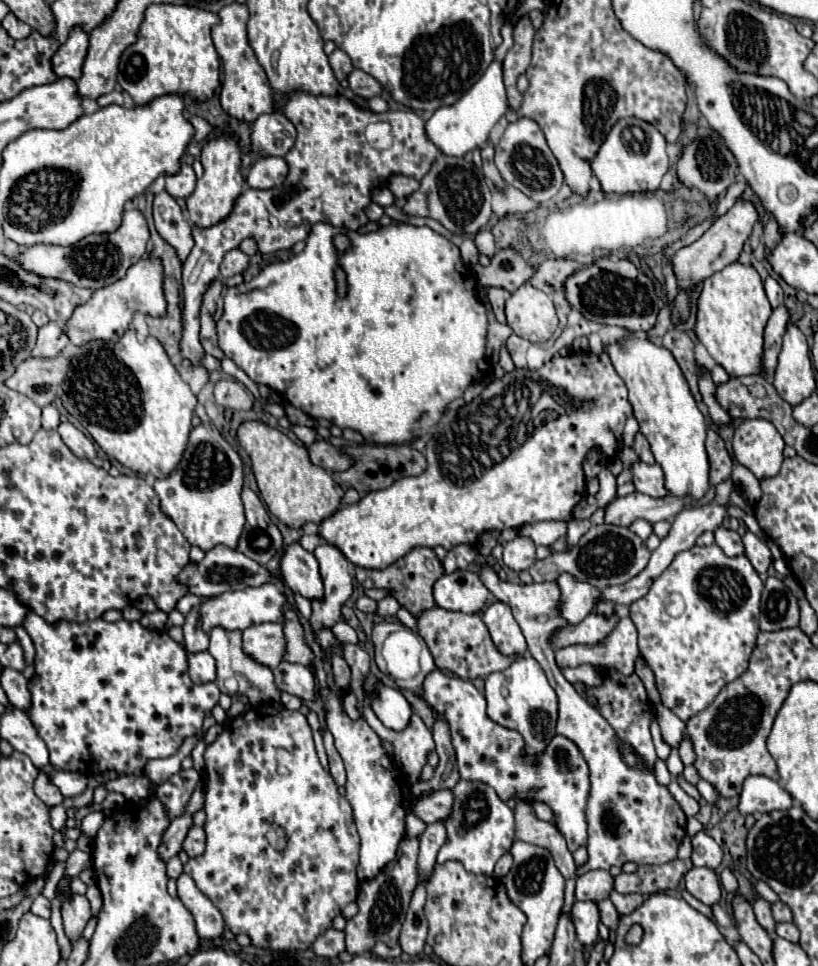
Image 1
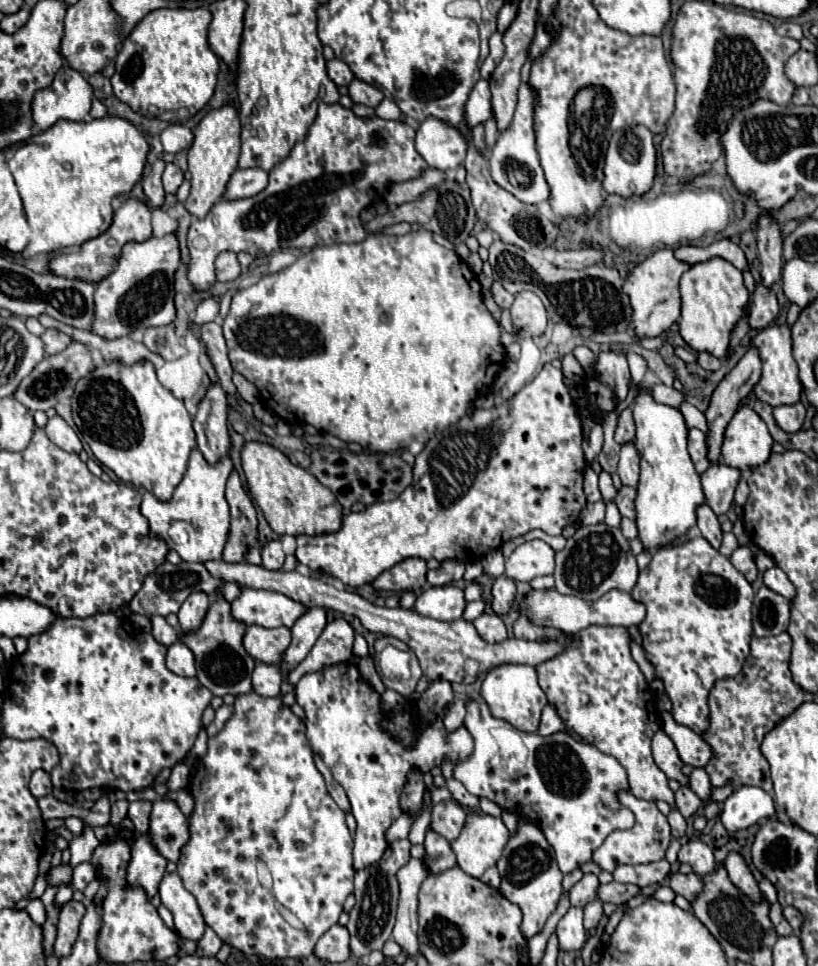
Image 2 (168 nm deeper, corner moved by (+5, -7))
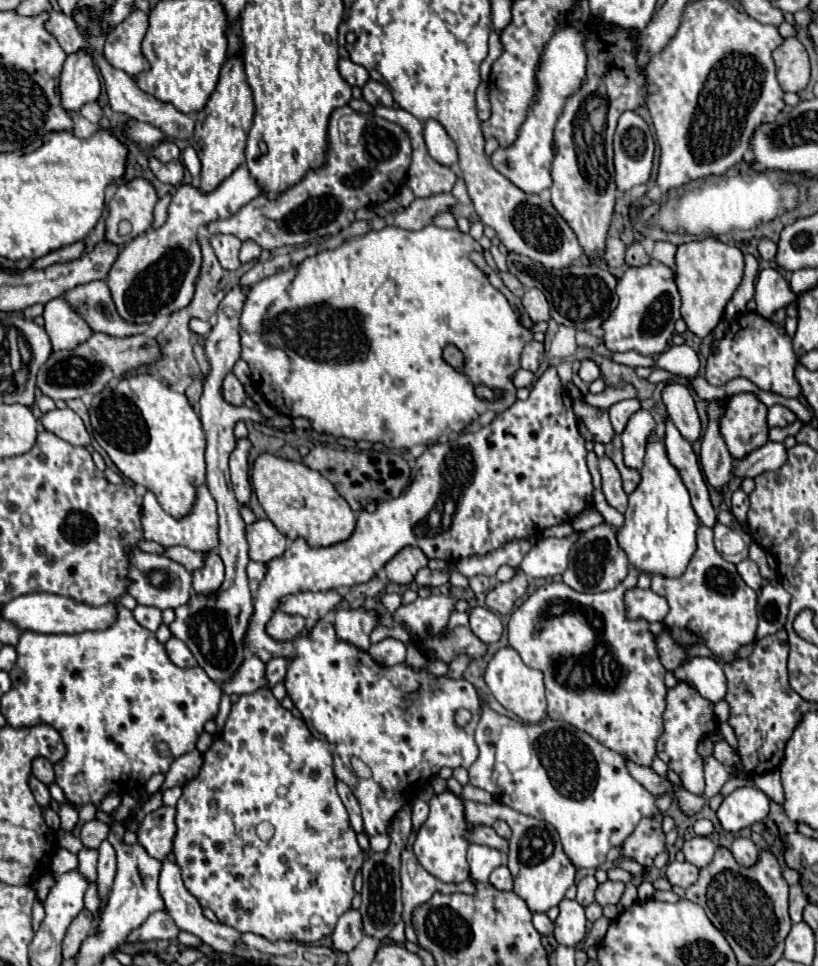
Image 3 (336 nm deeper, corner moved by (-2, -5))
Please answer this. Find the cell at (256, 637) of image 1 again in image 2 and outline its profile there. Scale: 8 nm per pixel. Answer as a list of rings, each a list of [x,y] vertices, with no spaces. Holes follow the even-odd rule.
[[[249,625],[243,639],[247,653],[263,663],[279,663],[279,657],[289,643],[291,643],[289,627],[267,629],[261,625]]]

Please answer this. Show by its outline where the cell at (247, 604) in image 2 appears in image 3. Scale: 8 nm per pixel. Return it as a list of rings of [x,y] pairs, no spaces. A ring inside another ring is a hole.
[[[302,591],[298,595],[282,597],[278,609],[288,615],[300,615],[304,619],[310,617],[310,623],[316,623],[328,611],[332,611],[340,601],[342,601],[342,595],[338,595],[336,591],[328,591],[328,593]]]

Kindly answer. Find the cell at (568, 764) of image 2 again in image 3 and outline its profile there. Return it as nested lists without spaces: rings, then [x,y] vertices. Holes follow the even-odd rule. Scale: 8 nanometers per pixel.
[[[482,705],[476,745],[480,755],[468,769],[470,783],[524,815],[548,821],[558,831],[564,853],[580,869],[602,867],[608,849],[618,847],[642,817],[658,811],[654,795],[630,775],[624,757],[566,721],[546,717],[544,725],[526,727]]]

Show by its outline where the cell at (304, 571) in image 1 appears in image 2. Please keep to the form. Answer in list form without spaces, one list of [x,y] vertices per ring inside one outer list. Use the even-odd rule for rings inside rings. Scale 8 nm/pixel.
[[[269,541],[263,545],[261,549],[261,557],[263,557],[263,567],[265,569],[281,569],[283,561],[285,561],[285,553],[281,549],[281,541]]]

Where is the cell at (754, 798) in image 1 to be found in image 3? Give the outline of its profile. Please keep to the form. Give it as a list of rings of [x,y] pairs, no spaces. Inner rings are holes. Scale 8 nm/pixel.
[[[746,785],[732,791],[722,801],[716,815],[726,831],[738,833],[744,827],[750,827],[752,823],[762,821],[768,815],[768,807],[770,807],[768,795],[756,789],[754,785]]]

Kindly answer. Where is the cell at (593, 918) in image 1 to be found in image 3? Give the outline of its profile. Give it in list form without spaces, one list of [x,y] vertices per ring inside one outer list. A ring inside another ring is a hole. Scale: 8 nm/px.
[[[562,899],[558,907],[560,907],[560,915],[554,921],[556,923],[554,937],[564,947],[576,947],[586,939],[586,933],[588,933],[584,907],[570,899]]]

